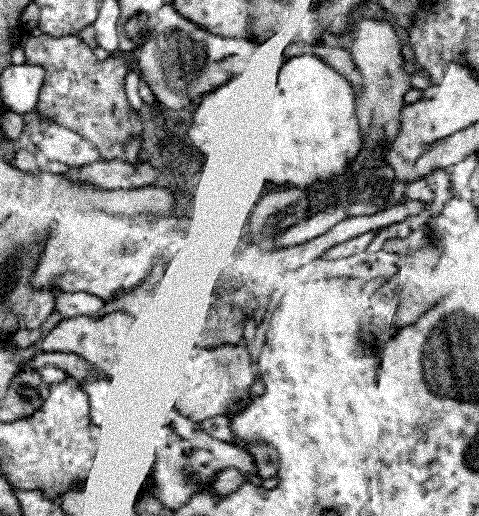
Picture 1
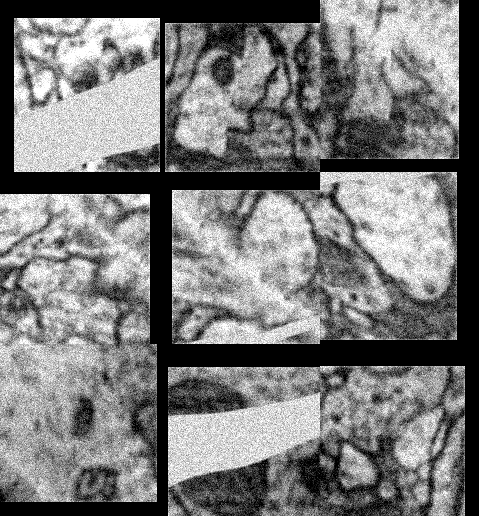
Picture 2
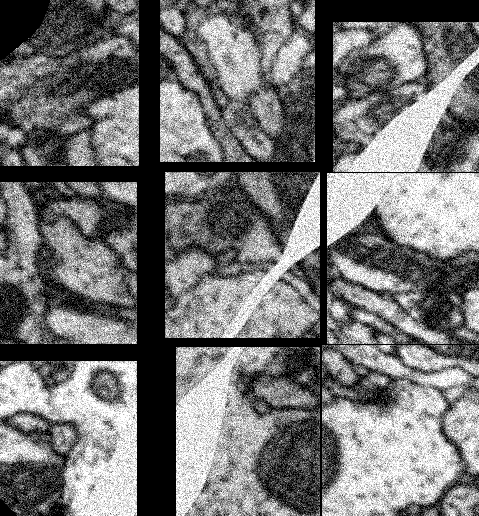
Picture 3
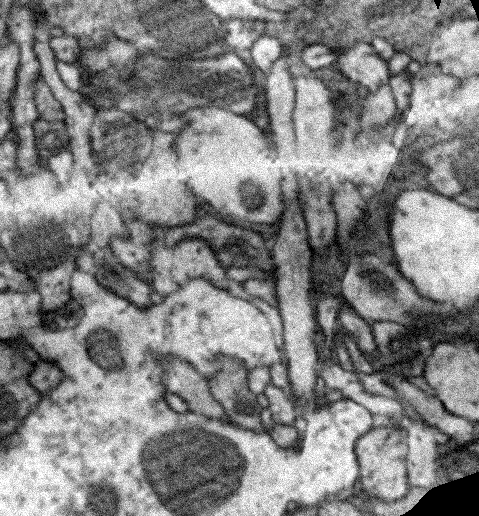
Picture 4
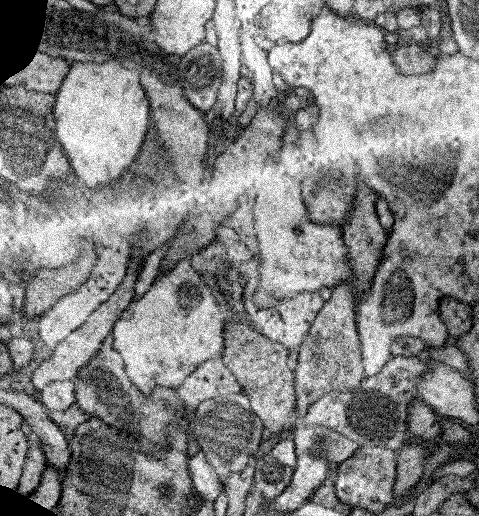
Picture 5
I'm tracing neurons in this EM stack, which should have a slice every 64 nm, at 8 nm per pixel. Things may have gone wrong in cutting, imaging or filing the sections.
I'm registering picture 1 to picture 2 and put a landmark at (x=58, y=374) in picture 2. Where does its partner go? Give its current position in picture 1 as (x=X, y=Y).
(x=338, y=429)

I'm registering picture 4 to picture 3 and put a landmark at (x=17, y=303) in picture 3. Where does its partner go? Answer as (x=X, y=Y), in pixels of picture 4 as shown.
(x=57, y=248)

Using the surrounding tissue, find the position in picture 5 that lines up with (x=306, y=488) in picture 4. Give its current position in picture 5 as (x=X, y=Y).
(x=369, y=44)

